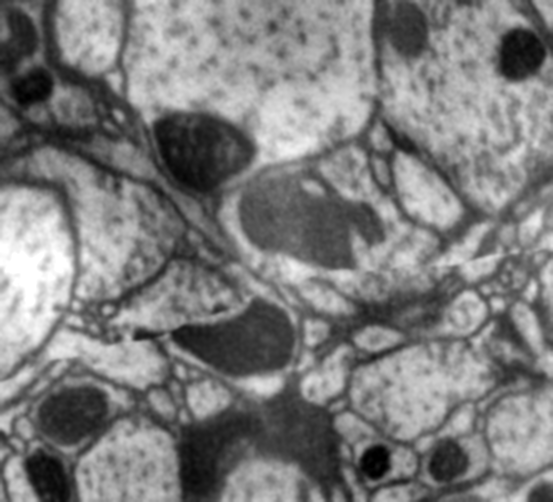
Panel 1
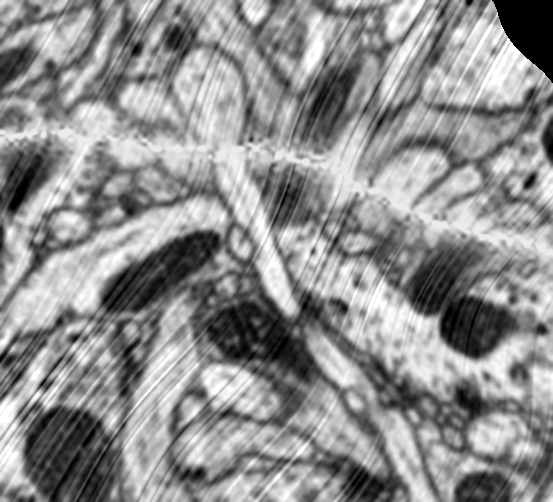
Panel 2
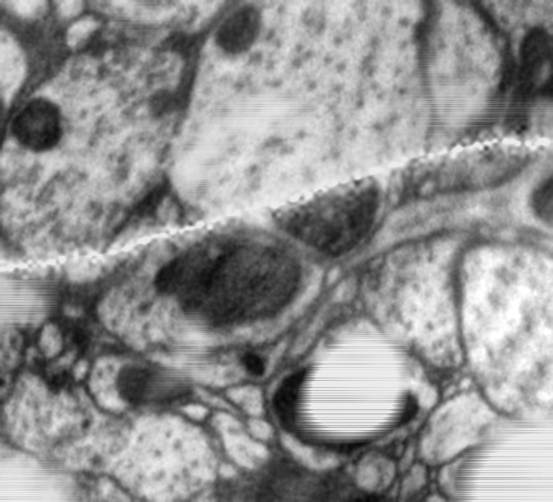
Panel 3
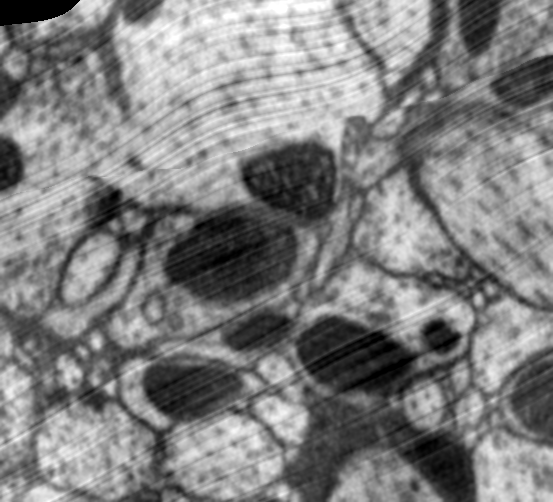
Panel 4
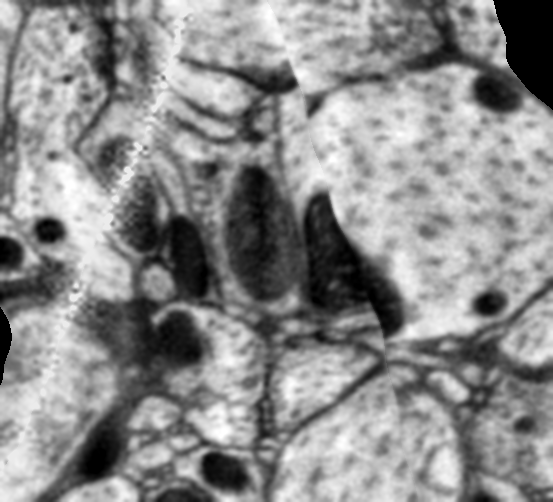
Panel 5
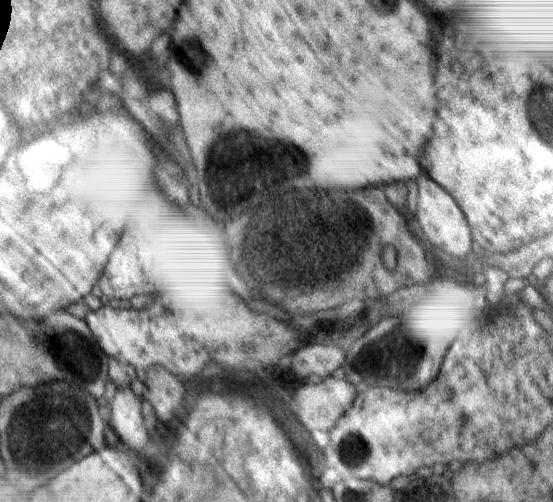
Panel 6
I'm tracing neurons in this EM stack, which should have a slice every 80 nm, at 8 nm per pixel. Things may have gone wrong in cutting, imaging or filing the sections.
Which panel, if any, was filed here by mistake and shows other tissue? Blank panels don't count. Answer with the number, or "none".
2

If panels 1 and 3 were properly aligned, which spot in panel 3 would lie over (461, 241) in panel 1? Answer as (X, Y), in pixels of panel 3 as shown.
(68, 299)

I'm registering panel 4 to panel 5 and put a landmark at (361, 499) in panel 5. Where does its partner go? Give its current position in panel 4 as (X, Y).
(532, 197)

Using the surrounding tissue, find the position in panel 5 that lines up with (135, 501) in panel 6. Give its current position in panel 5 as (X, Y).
(78, 495)

